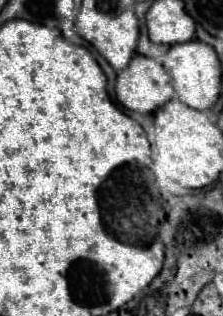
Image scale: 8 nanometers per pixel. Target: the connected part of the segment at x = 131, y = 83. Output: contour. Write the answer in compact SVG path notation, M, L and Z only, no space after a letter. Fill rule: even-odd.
M136 54L118 74L116 98L132 112L154 112L174 96L170 76L154 58Z

